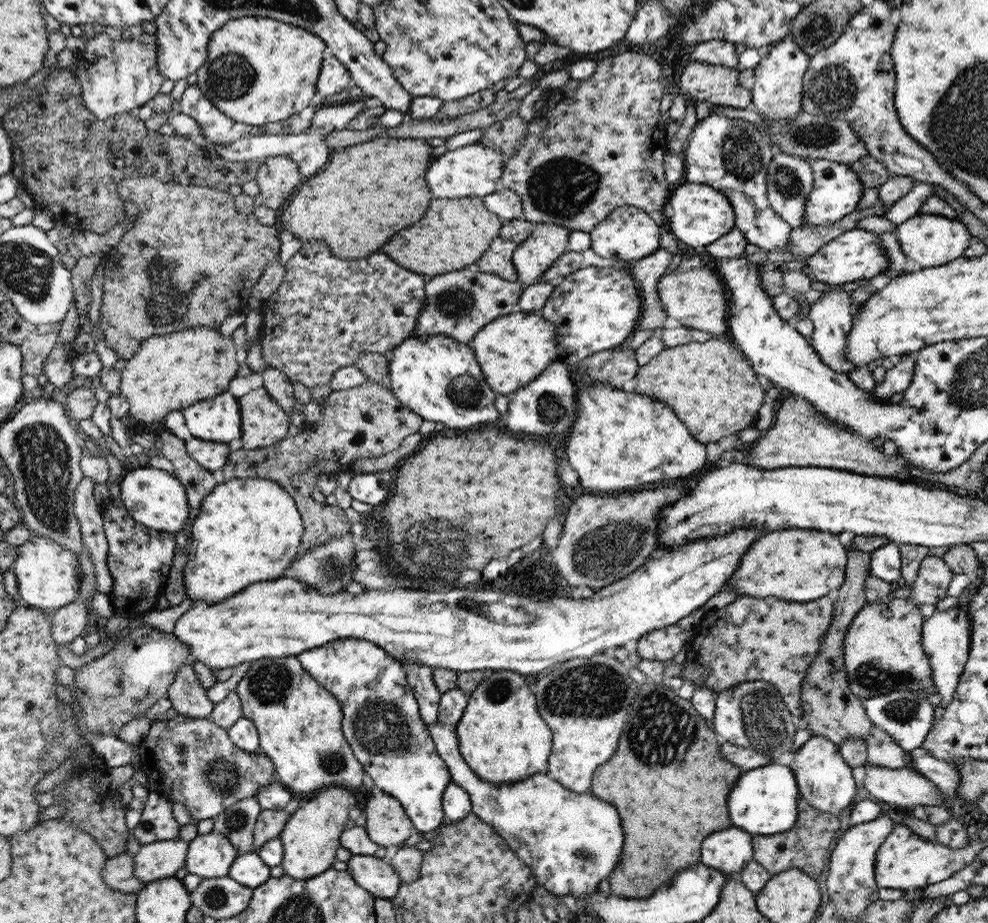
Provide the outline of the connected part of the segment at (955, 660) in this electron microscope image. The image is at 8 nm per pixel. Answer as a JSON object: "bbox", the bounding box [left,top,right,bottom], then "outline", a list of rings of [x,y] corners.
{"bbox":[922,607,970,710],"outline":[[[951,607],[946,611],[938,611],[925,619],[922,631],[922,646],[927,654],[935,685],[940,696],[940,710],[944,710],[952,700],[958,686],[959,676],[964,670],[970,652],[969,614],[961,608]]]}

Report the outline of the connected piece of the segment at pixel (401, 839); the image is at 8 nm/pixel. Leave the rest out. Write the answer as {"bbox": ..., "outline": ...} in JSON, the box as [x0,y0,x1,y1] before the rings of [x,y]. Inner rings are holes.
{"bbox":[366,795,412,848],"outline":[[[391,795],[371,797],[366,804],[368,835],[380,847],[400,848],[412,836],[412,823],[403,804]]]}

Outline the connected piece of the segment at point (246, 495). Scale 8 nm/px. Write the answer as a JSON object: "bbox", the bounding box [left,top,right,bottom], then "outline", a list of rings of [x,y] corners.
{"bbox":[183,478,302,604],"outline":[[[235,478],[226,480],[208,494],[199,506],[200,513],[192,524],[192,544],[188,546],[186,566],[183,568],[183,579],[186,594],[196,602],[203,600],[208,604],[217,604],[256,582],[275,581],[290,568],[290,562],[298,556],[302,532],[302,515],[298,503],[276,481],[261,478]]]}

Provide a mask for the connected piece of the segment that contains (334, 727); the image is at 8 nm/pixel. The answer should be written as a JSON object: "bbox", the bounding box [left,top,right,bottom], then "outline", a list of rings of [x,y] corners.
{"bbox":[235,657,364,793],"outline":[[[297,657],[284,658],[261,658],[260,660],[251,661],[250,668],[243,674],[243,677],[237,682],[235,691],[240,697],[243,717],[250,718],[258,727],[260,746],[264,750],[264,754],[272,759],[278,782],[288,787],[293,793],[314,793],[330,787],[344,787],[346,790],[356,791],[362,786],[362,776],[364,776],[364,768],[360,762],[356,760],[355,754],[352,754],[350,745],[343,735],[343,709],[339,699],[335,697],[326,687],[323,687],[309,672],[304,670],[302,663]]]}

